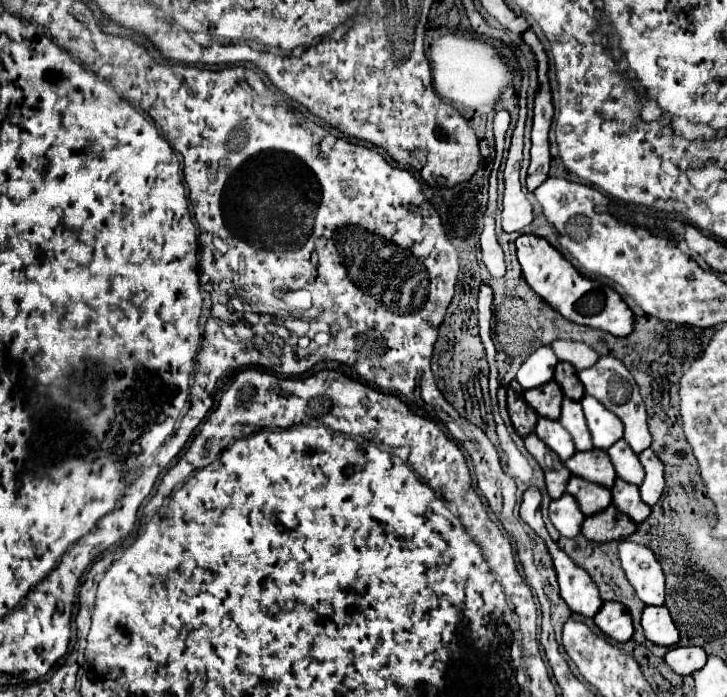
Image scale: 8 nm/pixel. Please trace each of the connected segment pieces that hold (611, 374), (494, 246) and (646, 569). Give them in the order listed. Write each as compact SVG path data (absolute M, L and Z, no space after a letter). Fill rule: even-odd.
M600 356L598 362L586 370L578 372L578 378L582 380L586 394L598 398L610 412L614 412L622 422L624 422L624 440L630 444L630 448L640 454L652 444L652 436L648 432L648 422L646 422L646 410L642 396L638 392L638 384L634 376L626 370L626 366L614 358L614 356Z
M496 172L490 178L490 200L488 200L488 208L484 214L484 230L480 236L480 244L482 244L482 254L484 254L484 264L488 268L488 272L498 278L504 276L506 272L506 264L504 264L504 254L500 244L496 242L496 232L494 232L494 214L496 214Z
M630 540L620 542L620 562L638 598L650 606L664 604L664 574L654 552Z

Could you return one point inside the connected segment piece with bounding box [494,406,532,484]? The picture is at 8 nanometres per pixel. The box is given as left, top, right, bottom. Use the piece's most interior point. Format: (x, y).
(518, 467)

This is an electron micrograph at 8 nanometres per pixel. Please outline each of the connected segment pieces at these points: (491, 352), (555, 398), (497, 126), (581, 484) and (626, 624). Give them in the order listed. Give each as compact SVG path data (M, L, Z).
M482 284L480 286L480 296L477 301L478 322L480 322L480 338L482 338L482 344L486 348L486 358L488 358L488 364L492 368L492 380L494 380L494 368L496 368L496 362L494 362L494 356L496 356L496 346L494 346L494 340L492 340L492 332L490 332L490 320L492 320L492 290Z
M550 380L548 384L542 384L538 388L530 388L524 390L524 400L540 414L552 420L558 420L560 416L560 404L564 400L564 394L560 390L560 386Z
M506 110L498 112L496 118L494 118L494 138L496 138L496 150L498 150L498 154L504 148L504 134L508 130L508 124L510 124L510 114Z
M572 476L568 480L566 492L578 500L578 504L586 516L596 514L596 512L600 512L612 504L612 494L608 488L594 484L590 480L584 480L580 476Z
M604 602L598 614L594 616L594 622L604 634L618 642L628 642L632 638L632 618L620 602Z

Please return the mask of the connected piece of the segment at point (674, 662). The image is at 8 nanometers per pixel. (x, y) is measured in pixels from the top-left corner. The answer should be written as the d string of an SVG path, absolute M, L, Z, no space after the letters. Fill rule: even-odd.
M674 646L664 660L668 666L680 674L680 676L690 676L694 670L702 668L706 664L706 652L700 646Z

